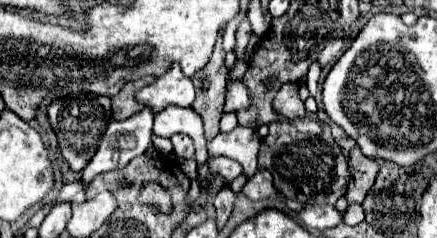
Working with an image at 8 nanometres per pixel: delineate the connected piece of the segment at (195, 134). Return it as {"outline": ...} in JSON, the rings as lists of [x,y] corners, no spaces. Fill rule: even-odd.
{"outline":[[[166,108],[154,120],[154,134],[163,138],[170,138],[176,133],[188,134],[196,146],[196,162],[198,166],[206,162],[206,138],[202,130],[202,118],[196,114],[194,108]]]}

